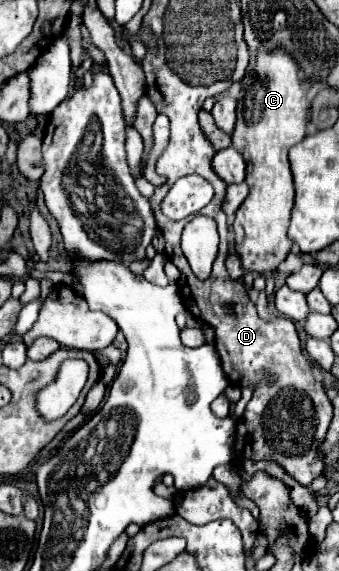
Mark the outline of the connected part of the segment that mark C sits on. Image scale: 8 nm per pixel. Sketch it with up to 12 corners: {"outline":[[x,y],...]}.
{"outline":[[258,52],[232,146],[248,200],[234,220],[242,268],[276,272],[292,242],[290,146],[306,136],[308,80]]}

